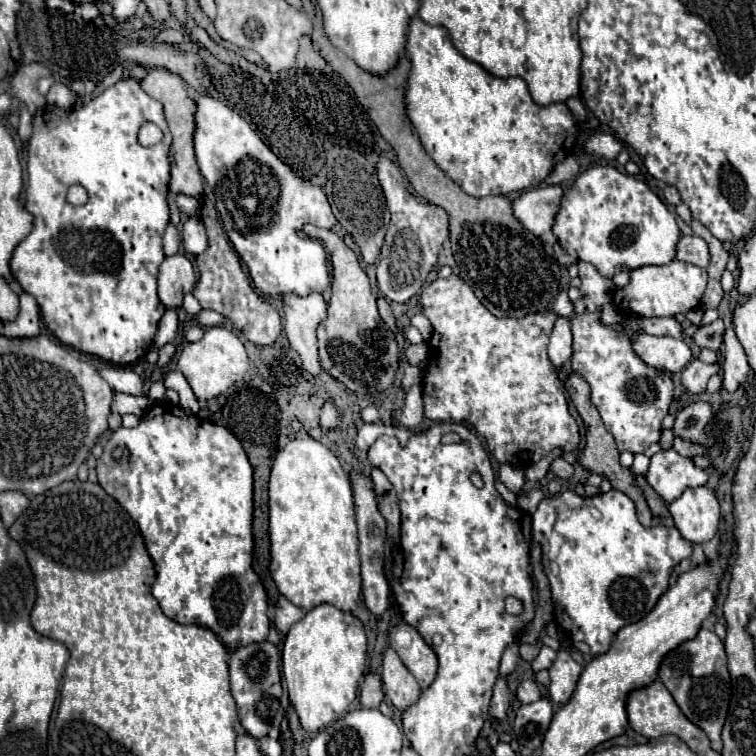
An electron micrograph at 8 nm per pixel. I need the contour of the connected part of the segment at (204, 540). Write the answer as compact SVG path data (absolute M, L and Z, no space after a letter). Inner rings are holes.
M153 404L149 408L149 412L141 418L139 426L135 428L117 428L109 442L103 446L103 454L97 460L97 478L99 484L103 486L103 490L107 490L107 494L111 494L125 510L127 514L137 522L145 548L155 564L155 582L153 582L153 596L157 598L163 614L179 624L197 624L197 626L205 626L209 630L213 630L225 644L227 654L231 654L231 650L235 650L235 646L249 646L251 642L263 642L267 640L269 634L269 618L267 618L267 596L263 586L259 584L259 576L253 572L251 568L251 558L253 558L253 534L251 534L251 520L253 520L253 468L247 460L247 454L241 446L241 442L223 426L211 424L207 420L201 420L197 416L187 416L181 408L171 406L171 404ZM117 444L125 444L131 452L131 460L129 462L115 462L111 458L111 452Z

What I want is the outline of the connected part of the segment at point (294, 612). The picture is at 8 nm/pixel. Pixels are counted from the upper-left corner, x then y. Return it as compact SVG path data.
M279 598L277 606L275 606L275 628L281 632L281 634L287 634L287 630L299 622L299 618L303 618L303 610L295 604L291 604L287 598Z

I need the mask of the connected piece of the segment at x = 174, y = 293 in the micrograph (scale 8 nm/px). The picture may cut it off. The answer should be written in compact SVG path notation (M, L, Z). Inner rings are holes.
M183 254L169 256L159 268L159 300L165 308L179 308L185 288L195 288L195 282L197 274L193 264Z

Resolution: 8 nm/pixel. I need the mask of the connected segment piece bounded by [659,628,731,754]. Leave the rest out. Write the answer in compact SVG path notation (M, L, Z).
M701 628L695 638L683 642L681 646L665 654L665 658L659 664L659 680L667 686L669 694L673 696L685 718L695 726L699 726L707 734L711 748L721 754L723 748L721 730L729 710L731 678L727 670L725 648L723 642L717 638L717 634L713 630Z

